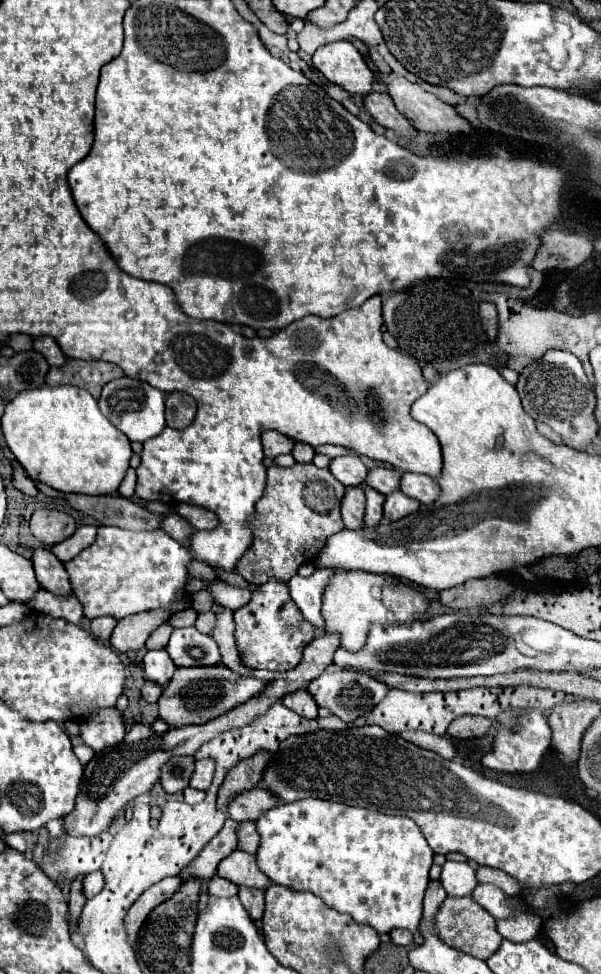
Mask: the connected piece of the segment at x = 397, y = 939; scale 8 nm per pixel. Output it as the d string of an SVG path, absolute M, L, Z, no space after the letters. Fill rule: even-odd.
M393 929L389 935L391 935L391 941L397 943L397 945L409 945L409 943L413 943L413 935L407 929Z

